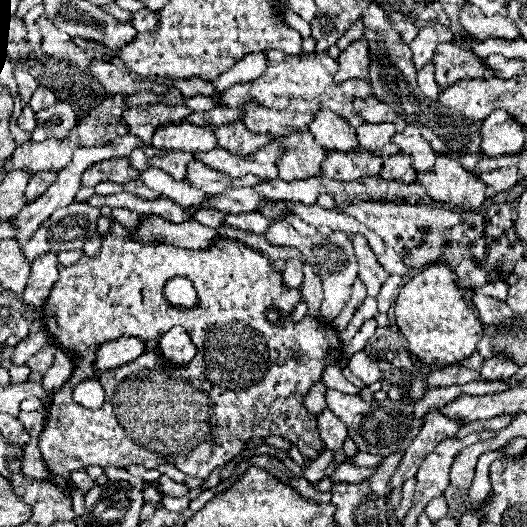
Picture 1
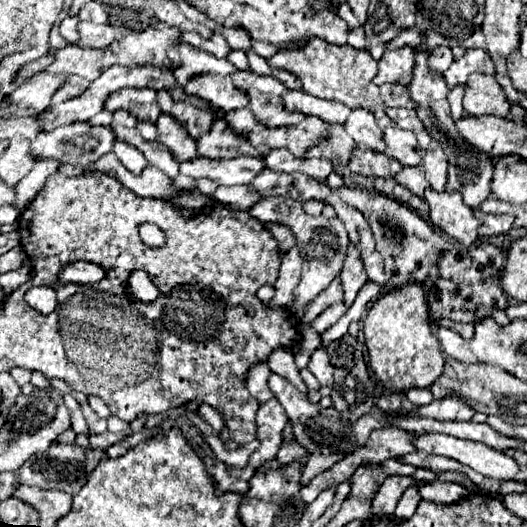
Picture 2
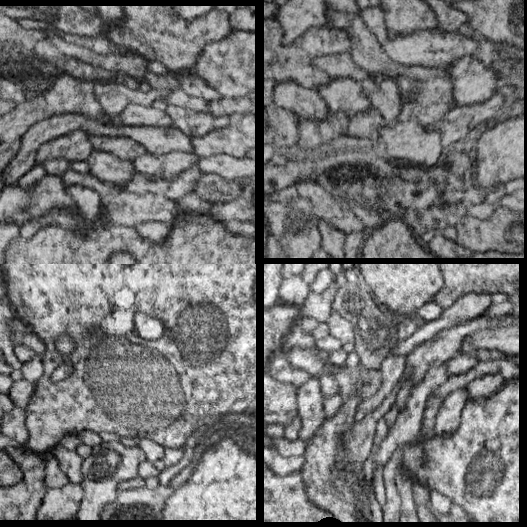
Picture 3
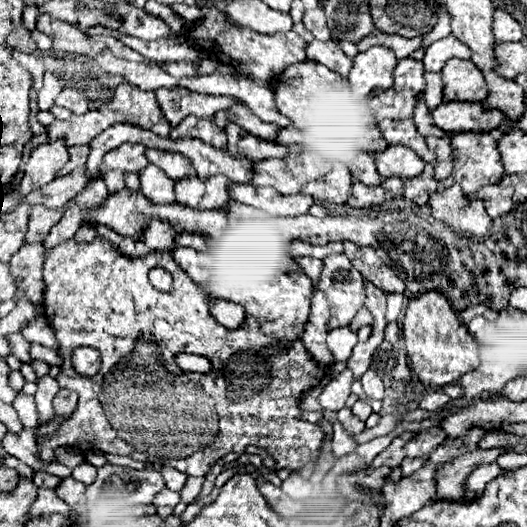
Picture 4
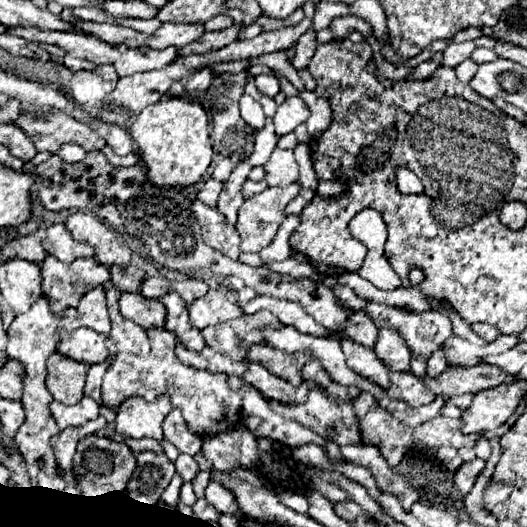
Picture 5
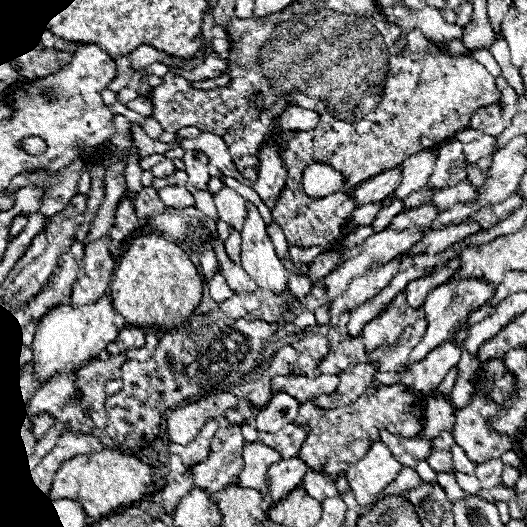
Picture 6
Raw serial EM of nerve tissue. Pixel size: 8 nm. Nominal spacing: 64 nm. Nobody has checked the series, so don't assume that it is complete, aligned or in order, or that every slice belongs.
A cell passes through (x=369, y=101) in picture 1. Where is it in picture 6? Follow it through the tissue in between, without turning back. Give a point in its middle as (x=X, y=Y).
(x=287, y=440)

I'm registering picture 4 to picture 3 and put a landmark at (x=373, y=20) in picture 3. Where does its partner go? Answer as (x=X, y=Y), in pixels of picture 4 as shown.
(x=432, y=88)

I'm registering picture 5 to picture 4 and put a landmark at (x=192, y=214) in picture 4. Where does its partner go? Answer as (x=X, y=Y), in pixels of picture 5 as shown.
(x=362, y=316)

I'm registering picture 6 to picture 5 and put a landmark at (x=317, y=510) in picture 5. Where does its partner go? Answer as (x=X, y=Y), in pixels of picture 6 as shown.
(x=526, y=364)

